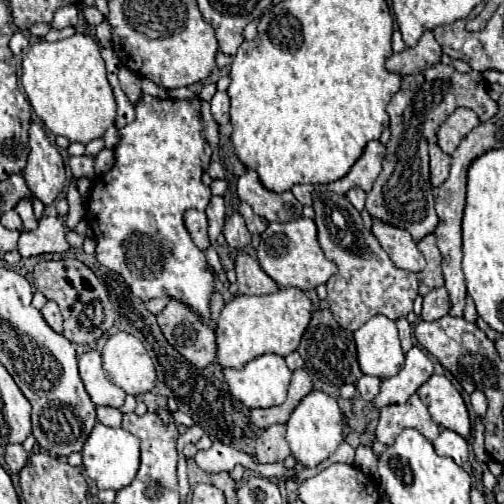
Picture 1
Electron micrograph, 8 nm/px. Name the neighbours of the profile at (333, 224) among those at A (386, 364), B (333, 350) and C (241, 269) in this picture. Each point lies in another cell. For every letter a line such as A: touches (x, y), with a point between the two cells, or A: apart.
A: touches (372, 317)
B: touches (338, 322)
C: apart

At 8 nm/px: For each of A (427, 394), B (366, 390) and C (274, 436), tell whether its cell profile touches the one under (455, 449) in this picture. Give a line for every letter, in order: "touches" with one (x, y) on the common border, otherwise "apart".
A: touches (456, 432)
B: apart
C: apart

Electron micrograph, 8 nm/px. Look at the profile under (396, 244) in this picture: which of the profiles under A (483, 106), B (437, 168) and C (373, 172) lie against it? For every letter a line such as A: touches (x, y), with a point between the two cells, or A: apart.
A: touches (397, 226)
B: apart
C: apart

